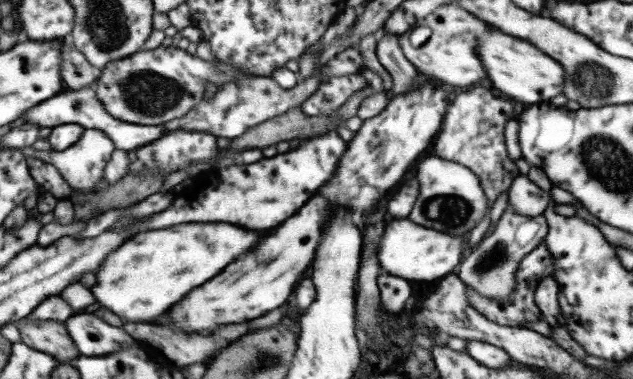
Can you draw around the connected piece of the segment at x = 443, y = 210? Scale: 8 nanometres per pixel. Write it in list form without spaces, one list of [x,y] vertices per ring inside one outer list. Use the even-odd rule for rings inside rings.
[[[439,155],[429,156],[419,160],[417,172],[413,176],[421,182],[421,194],[409,219],[439,232],[452,233],[453,236],[469,235],[483,222],[490,205],[482,181],[471,168],[458,161],[445,160]]]

